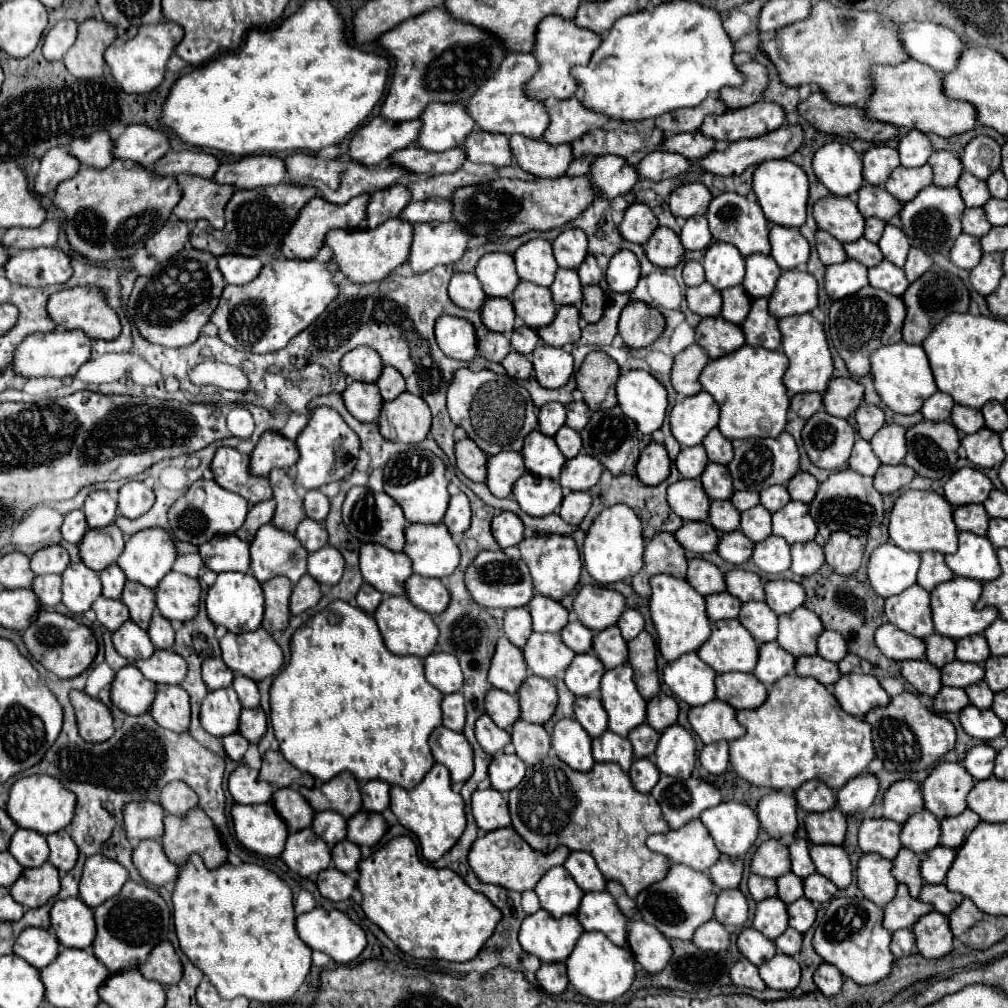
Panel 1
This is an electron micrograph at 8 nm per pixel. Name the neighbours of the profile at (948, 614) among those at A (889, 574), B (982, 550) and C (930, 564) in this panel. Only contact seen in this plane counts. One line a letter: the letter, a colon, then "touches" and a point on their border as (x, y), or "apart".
A: apart
B: touches (969, 578)
C: touches (940, 583)

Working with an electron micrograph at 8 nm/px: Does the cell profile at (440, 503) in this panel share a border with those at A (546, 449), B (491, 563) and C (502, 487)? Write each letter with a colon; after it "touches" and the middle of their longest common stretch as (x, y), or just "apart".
A: apart
B: apart
C: apart

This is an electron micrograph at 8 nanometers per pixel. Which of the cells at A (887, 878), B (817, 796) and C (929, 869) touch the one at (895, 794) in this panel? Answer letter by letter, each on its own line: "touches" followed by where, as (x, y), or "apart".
A: apart
B: apart
C: apart

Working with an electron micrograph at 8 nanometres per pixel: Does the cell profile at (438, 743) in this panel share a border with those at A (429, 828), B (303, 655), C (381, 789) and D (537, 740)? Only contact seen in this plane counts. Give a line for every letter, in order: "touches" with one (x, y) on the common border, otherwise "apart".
A: touches (446, 768)
B: touches (430, 745)
C: apart
D: apart

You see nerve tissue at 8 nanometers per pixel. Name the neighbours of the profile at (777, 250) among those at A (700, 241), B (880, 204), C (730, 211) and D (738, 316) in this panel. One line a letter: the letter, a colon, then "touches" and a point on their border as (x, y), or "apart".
A: apart
B: apart
C: touches (769, 239)
D: apart

